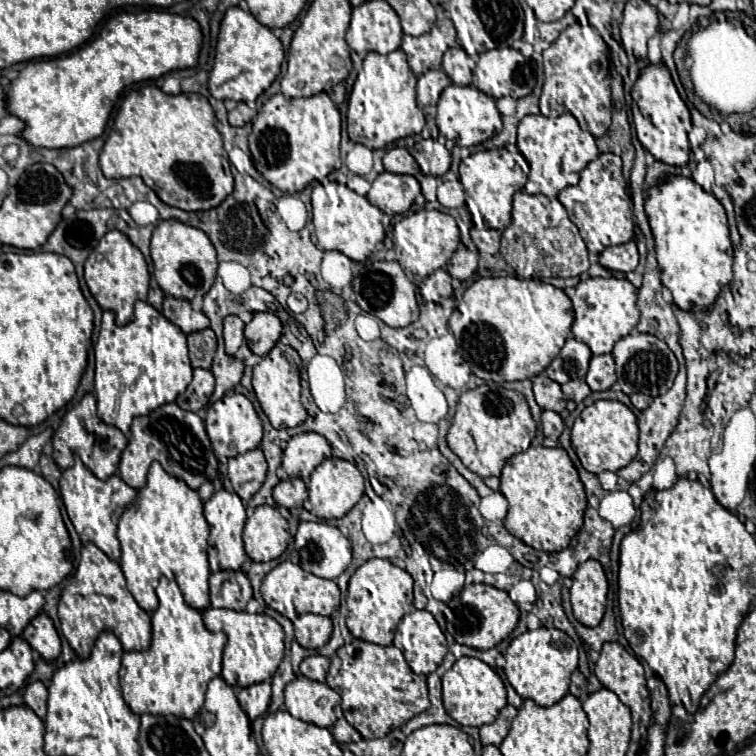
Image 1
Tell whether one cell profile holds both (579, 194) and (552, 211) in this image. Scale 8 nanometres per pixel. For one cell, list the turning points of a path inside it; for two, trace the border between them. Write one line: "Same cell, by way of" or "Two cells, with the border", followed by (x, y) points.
Two cells, with the border (557, 198), (568, 212), (570, 221), (578, 227), (591, 257)

